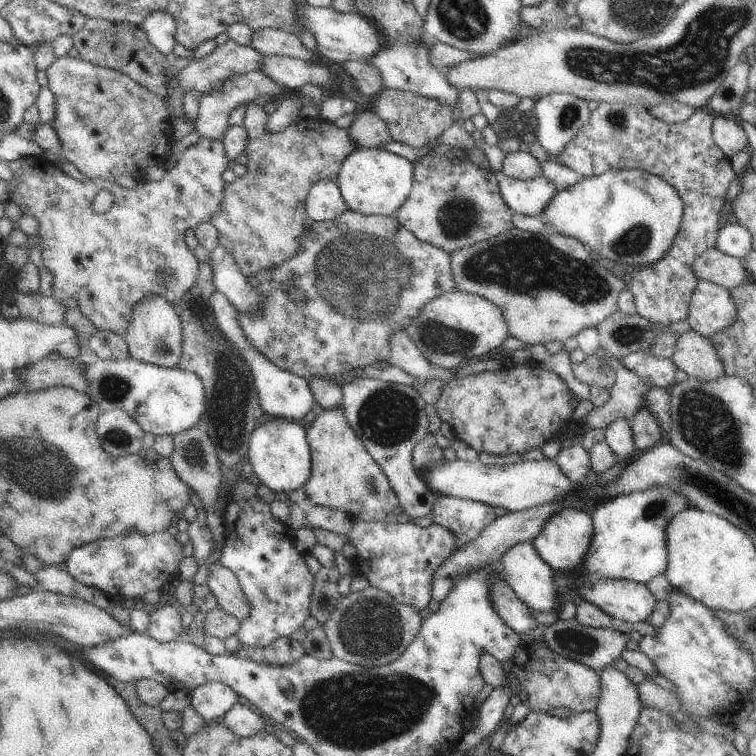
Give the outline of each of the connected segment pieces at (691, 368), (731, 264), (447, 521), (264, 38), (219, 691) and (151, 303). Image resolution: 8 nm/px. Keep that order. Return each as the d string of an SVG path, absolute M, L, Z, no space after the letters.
M692 328L679 337L671 359L680 370L700 382L718 380L725 375L724 364L712 348L712 342Z
M712 247L696 258L692 265L698 280L708 280L722 288L732 290L746 281L744 260L734 258Z
M448 495L433 506L433 522L445 526L456 538L456 549L476 540L497 519L494 507L480 501Z
M271 28L259 30L253 33L250 47L263 54L263 56L280 55L299 58L306 62L312 62L314 56L316 56L314 52L310 52L302 44L302 40L294 32L289 30L283 31Z
M208 682L190 692L191 706L206 724L220 720L234 704L238 694L221 682Z
M148 294L146 298L142 298L134 308L132 308L132 318L130 324L126 326L126 334L124 340L129 346L129 356L138 362L147 362L161 367L176 367L182 356L182 331L183 326L178 312L178 306L172 306L170 300L158 294Z

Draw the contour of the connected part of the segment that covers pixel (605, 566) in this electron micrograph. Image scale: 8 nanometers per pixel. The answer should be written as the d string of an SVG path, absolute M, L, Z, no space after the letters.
M652 486L644 492L632 492L628 496L618 496L614 500L604 500L599 503L591 513L594 523L593 536L588 552L584 554L584 564L576 572L554 572L554 586L558 590L558 602L554 606L554 611L559 612L563 604L572 602L575 606L582 604L584 598L578 594L578 586L584 584L596 584L598 580L629 580L646 584L652 578L665 572L668 566L668 538L666 538L666 526L670 520L682 510L690 509L690 500L666 486Z

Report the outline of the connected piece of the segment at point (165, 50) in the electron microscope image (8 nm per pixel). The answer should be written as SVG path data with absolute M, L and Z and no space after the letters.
M157 10L144 19L142 30L146 31L152 46L162 54L171 55L176 46L176 22L167 12Z

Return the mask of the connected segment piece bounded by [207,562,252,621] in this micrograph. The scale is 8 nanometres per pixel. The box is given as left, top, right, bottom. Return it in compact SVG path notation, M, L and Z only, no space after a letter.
M220 562L212 568L207 581L208 588L216 596L218 607L242 621L250 614L250 602L244 596L235 572Z

